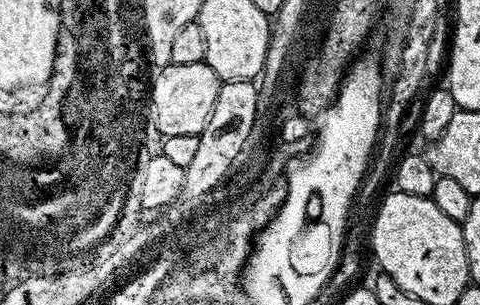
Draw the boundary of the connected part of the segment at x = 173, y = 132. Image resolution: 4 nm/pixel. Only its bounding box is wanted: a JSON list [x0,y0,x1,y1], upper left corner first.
[149,62,222,137]

